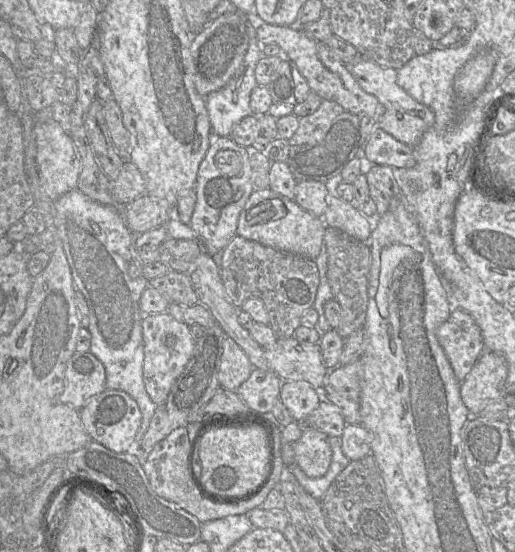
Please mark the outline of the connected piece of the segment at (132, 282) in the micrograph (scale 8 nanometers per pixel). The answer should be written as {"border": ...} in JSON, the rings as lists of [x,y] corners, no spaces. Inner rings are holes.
{"border":[[[78,188],[61,196],[53,205],[53,225],[70,266],[74,288],[82,293],[89,308],[89,351],[105,367],[106,388],[129,394],[141,412],[140,428],[127,452],[134,453],[140,459],[140,444],[157,406],[150,399],[143,380],[141,323],[144,315],[139,300],[149,281],[142,272],[144,265],[135,259],[135,235],[127,227],[121,210],[90,199]]]}

